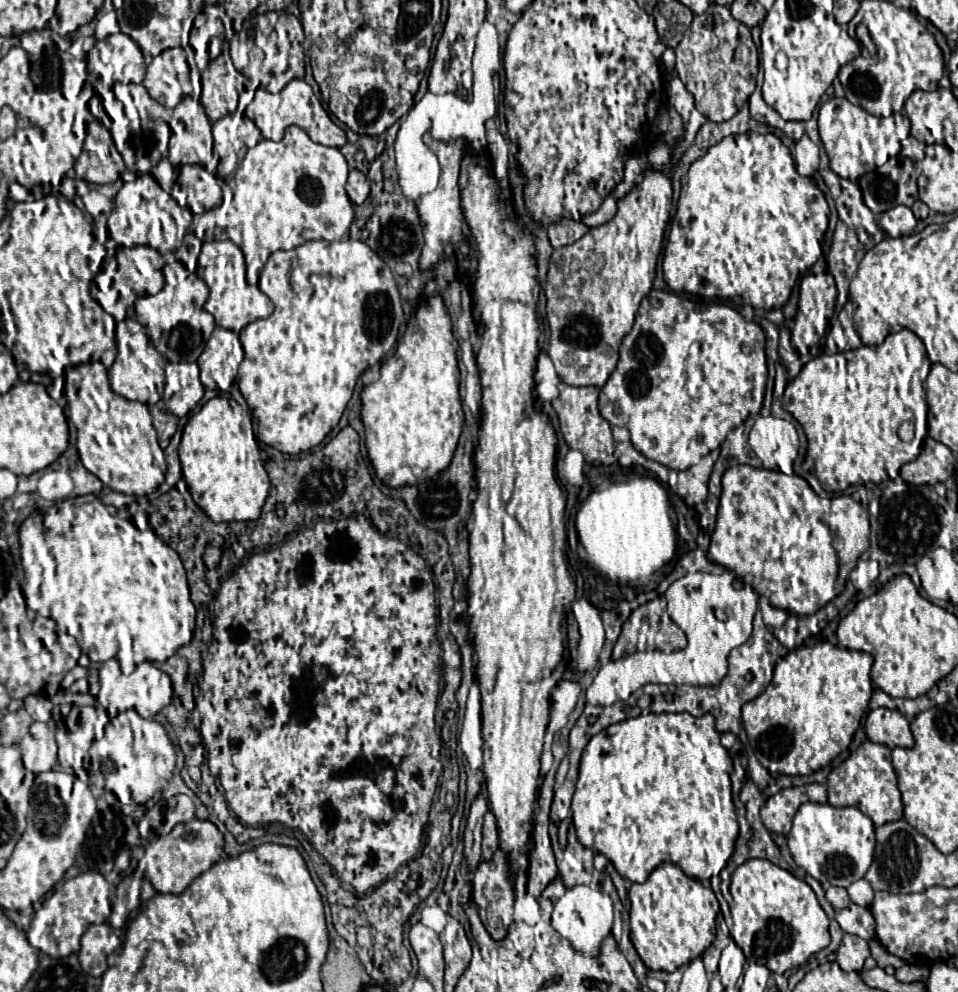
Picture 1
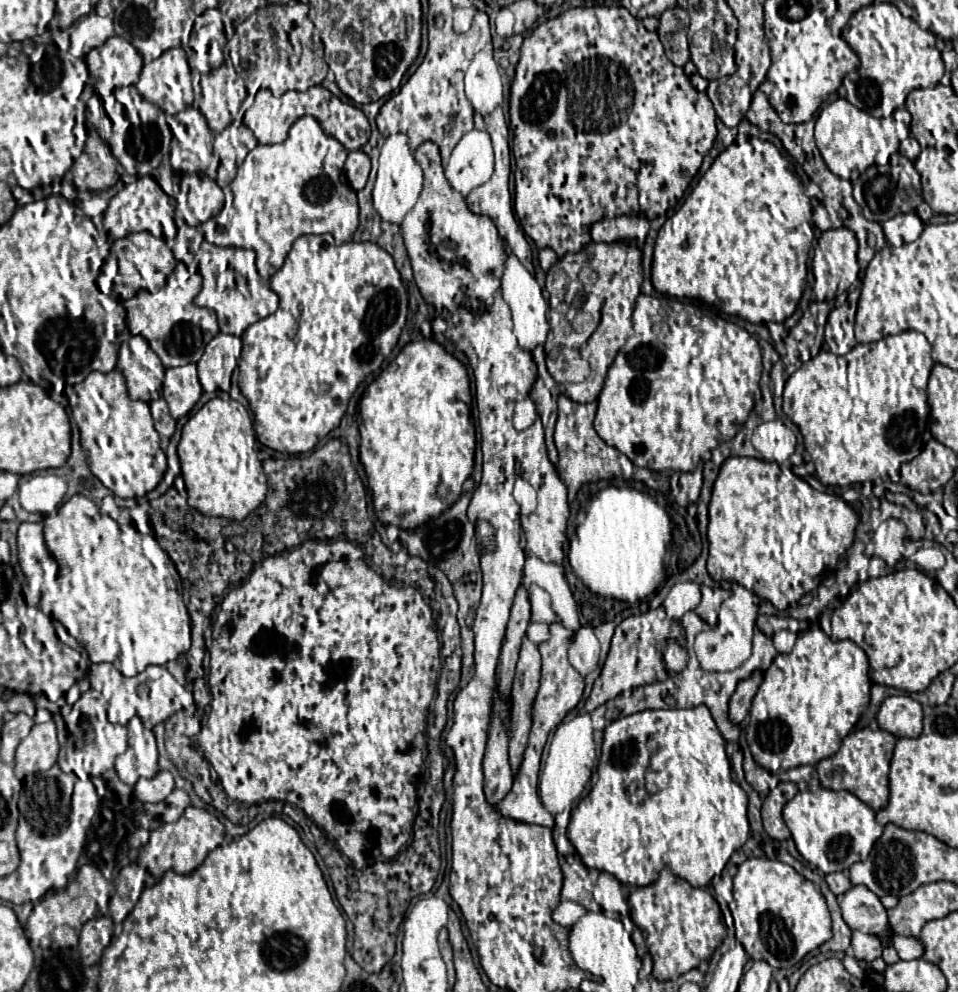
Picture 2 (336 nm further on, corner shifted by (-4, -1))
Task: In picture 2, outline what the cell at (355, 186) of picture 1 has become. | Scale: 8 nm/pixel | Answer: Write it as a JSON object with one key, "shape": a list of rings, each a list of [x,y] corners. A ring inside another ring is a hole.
{"shape":[[[361,150],[349,152],[347,162],[345,162],[345,174],[347,174],[347,180],[349,180],[349,184],[351,184],[353,190],[359,192],[359,190],[365,188],[369,172],[371,172],[369,156],[365,152],[361,152]]]}

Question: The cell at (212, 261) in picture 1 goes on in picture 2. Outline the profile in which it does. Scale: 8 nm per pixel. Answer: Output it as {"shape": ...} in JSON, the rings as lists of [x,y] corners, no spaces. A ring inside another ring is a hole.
{"shape":[[[203,242],[201,251],[199,249],[195,254],[195,262],[198,265],[199,274],[203,276],[203,288],[195,298],[195,302],[197,306],[209,308],[217,314],[219,330],[223,334],[241,336],[251,324],[255,324],[261,318],[267,318],[279,307],[277,294],[270,289],[268,281],[257,274],[253,250],[221,248],[221,246]]]}

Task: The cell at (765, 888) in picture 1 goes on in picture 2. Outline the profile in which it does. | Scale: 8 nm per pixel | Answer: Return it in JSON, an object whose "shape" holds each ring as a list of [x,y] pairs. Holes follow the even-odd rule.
{"shape":[[[745,860],[733,878],[733,902],[729,909],[736,939],[753,960],[763,960],[771,968],[791,968],[831,938],[831,916],[821,890],[779,860]]]}

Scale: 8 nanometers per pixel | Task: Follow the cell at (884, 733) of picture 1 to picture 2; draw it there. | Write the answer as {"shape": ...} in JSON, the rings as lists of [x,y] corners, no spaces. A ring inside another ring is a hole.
{"shape":[[[889,696],[879,708],[877,722],[881,730],[901,738],[917,738],[923,730],[921,704],[909,696]]]}

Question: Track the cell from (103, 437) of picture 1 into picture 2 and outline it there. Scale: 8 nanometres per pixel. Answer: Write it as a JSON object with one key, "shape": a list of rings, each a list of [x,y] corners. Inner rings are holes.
{"shape":[[[111,370],[111,372],[107,372],[107,374],[103,374],[103,372],[91,372],[83,382],[74,385],[74,391],[77,396],[70,402],[71,414],[74,422],[79,426],[79,430],[81,430],[81,448],[83,448],[83,452],[85,452],[85,456],[87,456],[87,464],[89,464],[91,472],[93,472],[115,496],[119,496],[119,498],[141,498],[141,496],[145,496],[147,492],[151,492],[151,490],[161,482],[161,478],[163,478],[163,474],[165,474],[165,470],[167,470],[167,458],[165,458],[165,452],[163,452],[161,446],[159,446],[159,434],[157,434],[157,430],[153,428],[153,416],[151,416],[149,404],[147,404],[147,402],[133,402],[133,400],[127,396],[125,378],[123,378],[123,374],[121,374],[119,370]]]}

